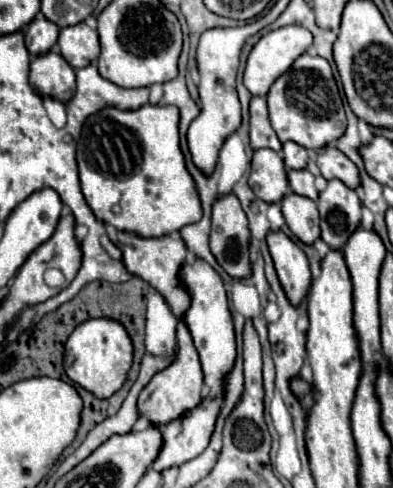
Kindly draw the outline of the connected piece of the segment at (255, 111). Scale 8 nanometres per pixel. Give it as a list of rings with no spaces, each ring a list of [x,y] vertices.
[[[251,97],[251,105],[249,105],[249,137],[251,137],[251,147],[253,149],[261,149],[261,147],[269,147],[273,151],[281,151],[281,141],[277,137],[277,133],[273,131],[271,123],[269,123],[269,115],[267,115],[267,105],[265,105],[265,97]]]

